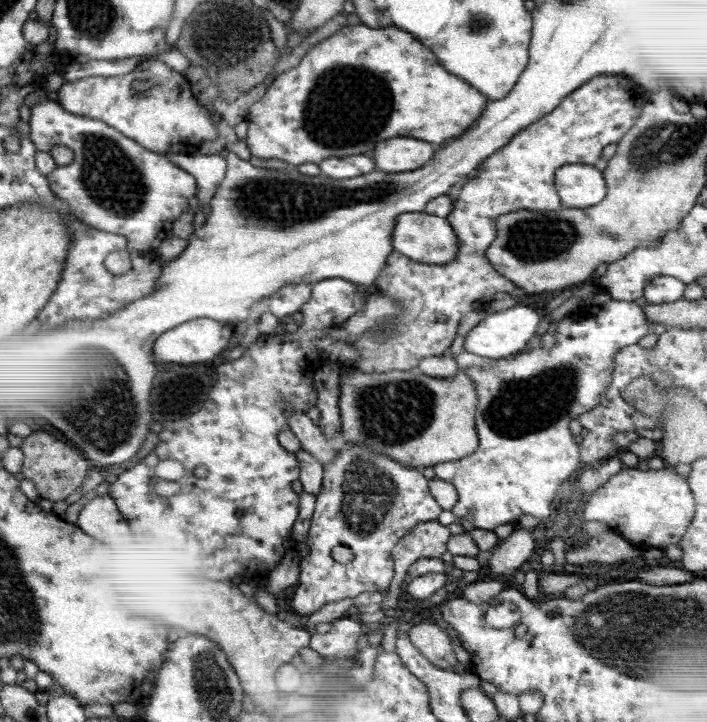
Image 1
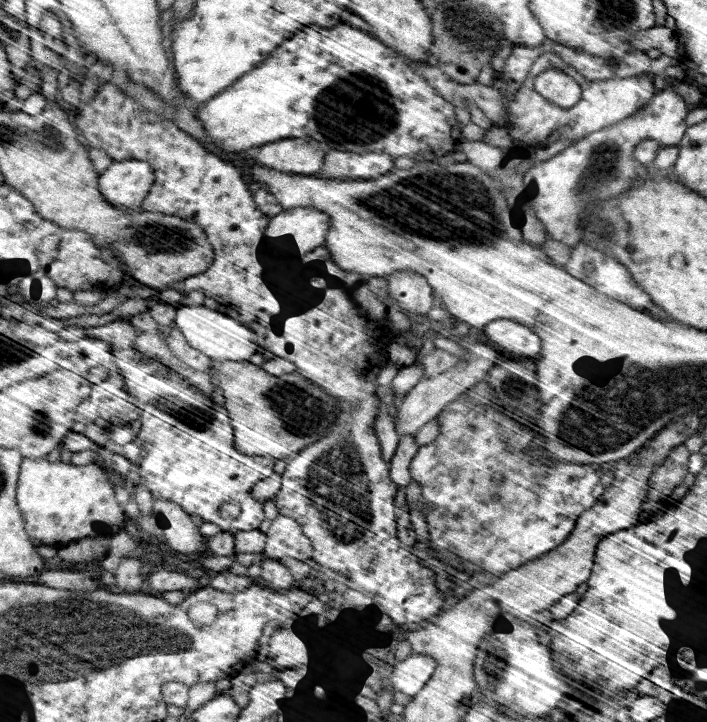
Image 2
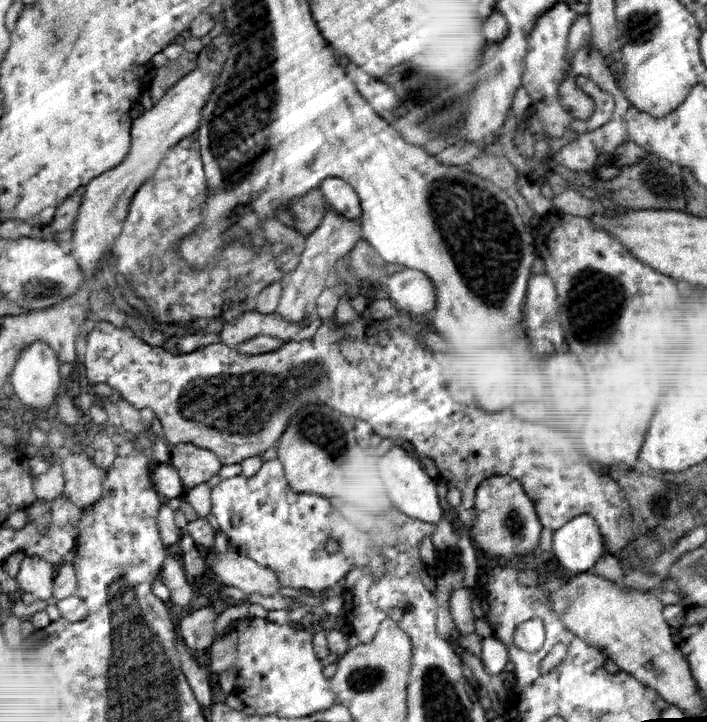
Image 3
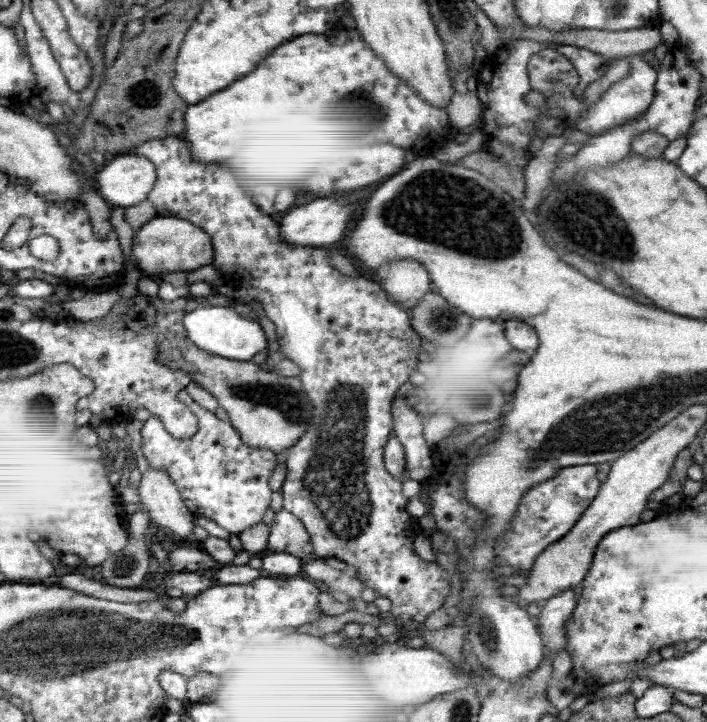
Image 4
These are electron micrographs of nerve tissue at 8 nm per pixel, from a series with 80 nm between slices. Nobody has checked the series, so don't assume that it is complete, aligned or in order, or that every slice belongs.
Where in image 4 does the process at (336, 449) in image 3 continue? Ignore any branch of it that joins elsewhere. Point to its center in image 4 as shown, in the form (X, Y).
(271, 412)

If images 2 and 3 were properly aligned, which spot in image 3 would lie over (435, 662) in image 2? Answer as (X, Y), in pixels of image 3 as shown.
(41, 348)

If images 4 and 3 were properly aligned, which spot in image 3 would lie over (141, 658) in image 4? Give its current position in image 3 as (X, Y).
(110, 634)

